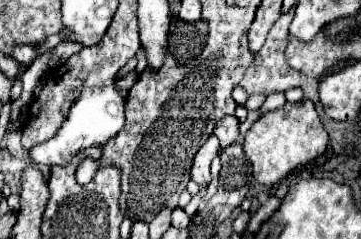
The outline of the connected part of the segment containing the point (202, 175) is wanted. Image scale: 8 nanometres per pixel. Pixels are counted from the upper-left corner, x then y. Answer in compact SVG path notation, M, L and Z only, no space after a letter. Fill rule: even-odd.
M212 135L196 153L194 157L194 163L192 163L192 181L196 185L208 185L212 181L210 177L210 163L212 159L218 155L220 151L220 143L216 143L216 137Z

